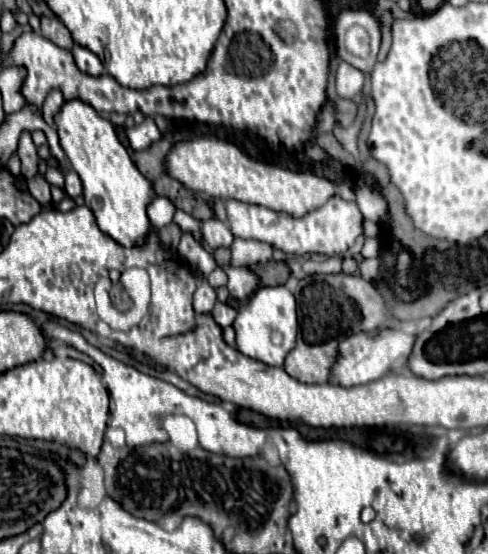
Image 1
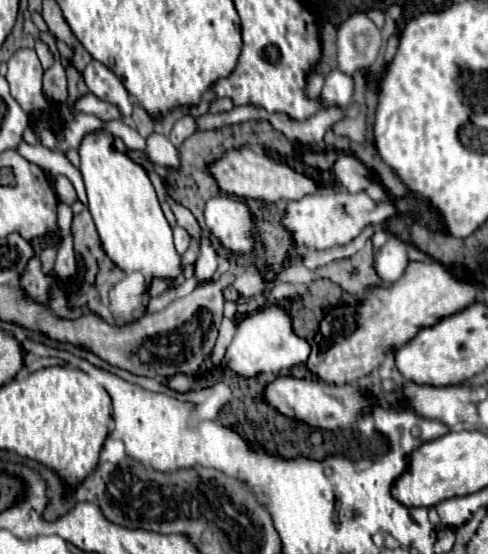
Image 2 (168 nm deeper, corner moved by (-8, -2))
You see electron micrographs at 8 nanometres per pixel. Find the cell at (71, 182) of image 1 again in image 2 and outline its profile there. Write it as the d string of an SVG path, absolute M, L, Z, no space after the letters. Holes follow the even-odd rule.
M20 143L18 147L16 147L16 151L22 155L22 157L26 157L28 161L32 161L32 163L36 163L36 165L40 165L48 175L66 175L70 181L72 181L72 185L74 185L74 189L76 189L76 193L78 193L78 199L86 205L86 189L84 189L84 181L82 181L82 175L80 175L80 171L66 159L66 155L60 151L60 149L46 149L44 145L28 145L28 143Z

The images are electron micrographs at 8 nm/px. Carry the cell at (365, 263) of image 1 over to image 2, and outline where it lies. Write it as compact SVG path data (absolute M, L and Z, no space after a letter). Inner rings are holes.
M390 237L376 253L374 253L374 269L378 273L378 277L384 283L396 283L406 267L408 267L408 245L398 239L398 237Z

